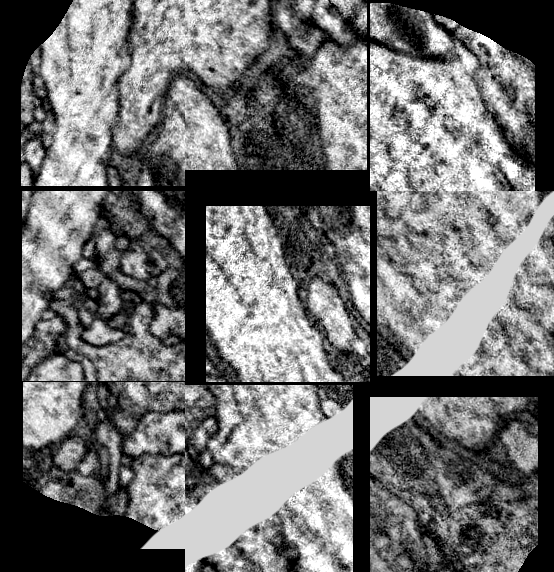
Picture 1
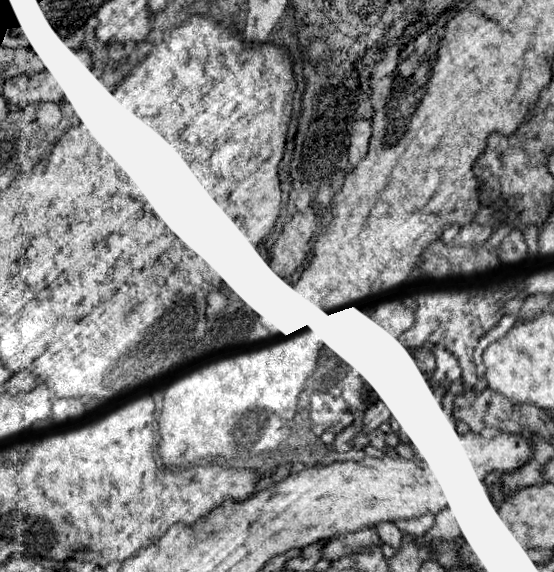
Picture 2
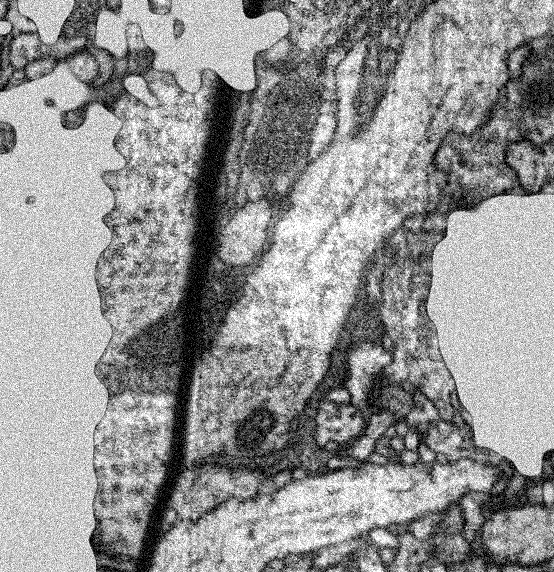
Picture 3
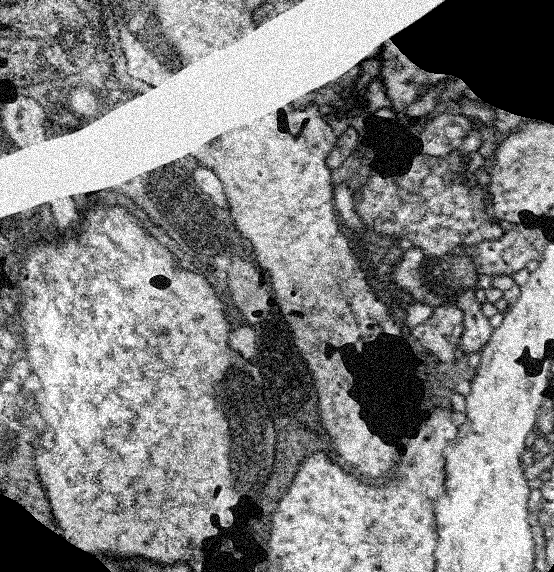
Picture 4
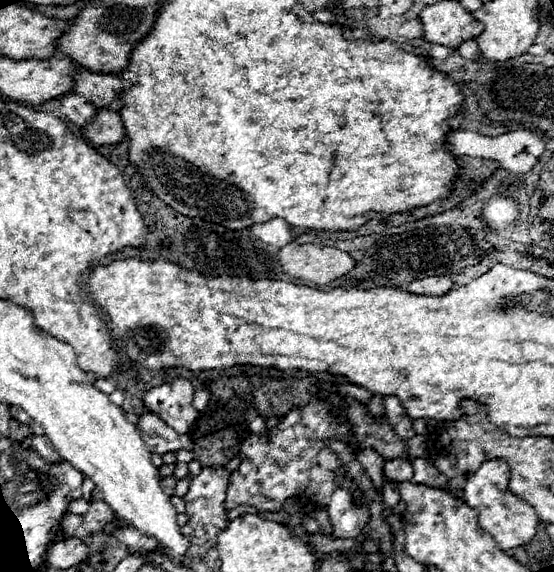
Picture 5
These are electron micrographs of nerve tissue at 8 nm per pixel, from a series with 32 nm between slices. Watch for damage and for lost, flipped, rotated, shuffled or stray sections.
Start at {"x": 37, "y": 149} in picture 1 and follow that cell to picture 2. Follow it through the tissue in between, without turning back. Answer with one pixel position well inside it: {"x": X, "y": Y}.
{"x": 311, "y": 555}

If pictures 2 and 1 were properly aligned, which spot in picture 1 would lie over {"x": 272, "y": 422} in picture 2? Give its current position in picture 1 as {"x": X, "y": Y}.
{"x": 164, "y": 209}

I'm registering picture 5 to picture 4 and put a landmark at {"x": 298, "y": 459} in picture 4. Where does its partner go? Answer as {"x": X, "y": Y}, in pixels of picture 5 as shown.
{"x": 146, "y": 218}

